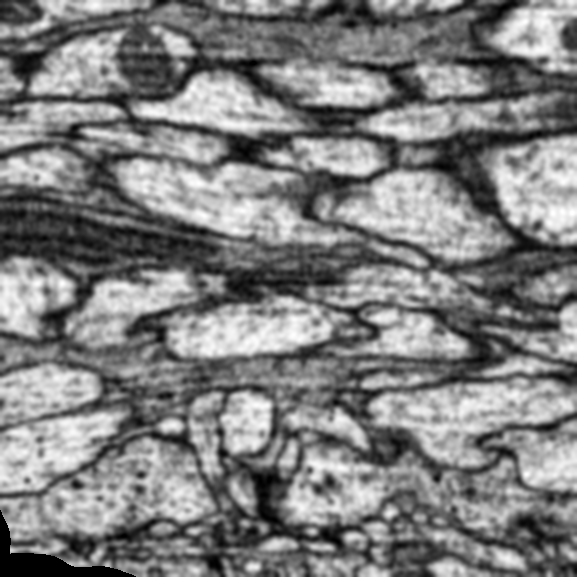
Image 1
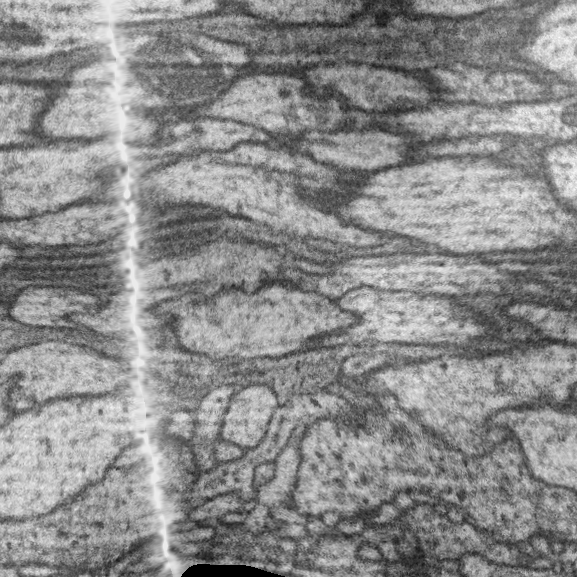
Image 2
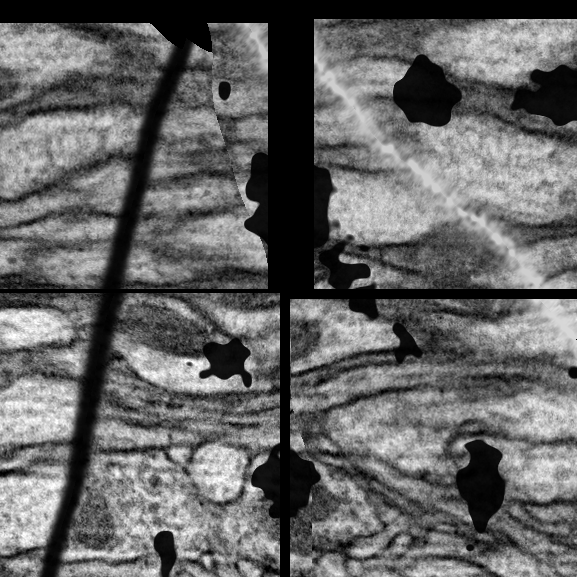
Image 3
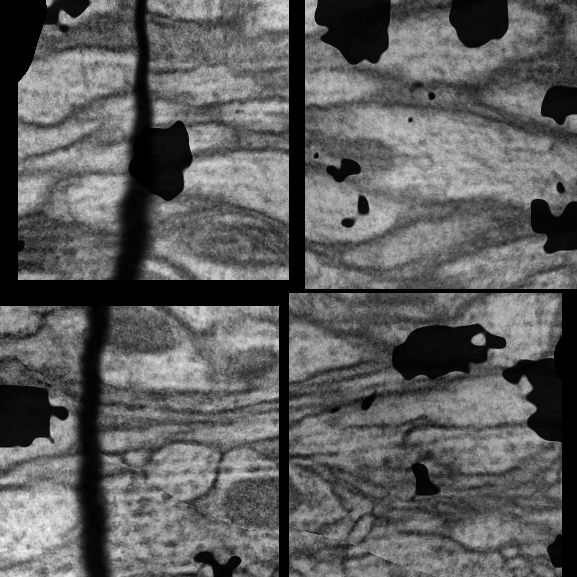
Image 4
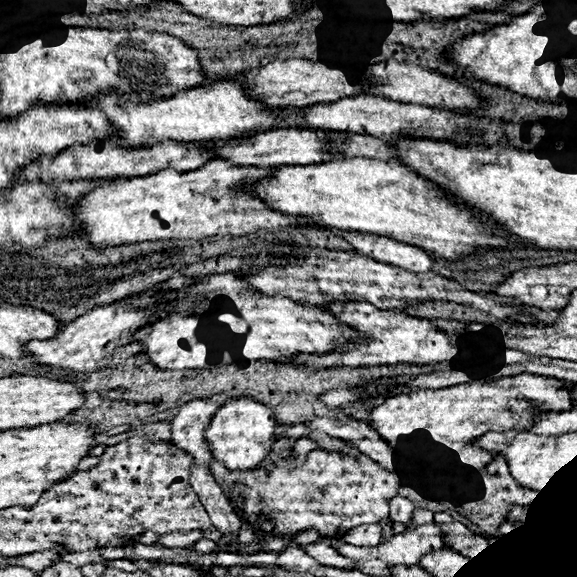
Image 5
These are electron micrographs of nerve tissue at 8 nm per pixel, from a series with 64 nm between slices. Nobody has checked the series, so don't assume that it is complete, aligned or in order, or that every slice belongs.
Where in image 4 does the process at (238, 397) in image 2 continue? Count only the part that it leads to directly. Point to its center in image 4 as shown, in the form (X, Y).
(184, 470)

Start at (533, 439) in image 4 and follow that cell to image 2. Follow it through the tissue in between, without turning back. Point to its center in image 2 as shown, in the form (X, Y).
(558, 447)

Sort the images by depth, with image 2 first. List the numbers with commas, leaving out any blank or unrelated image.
2, 1, 5, 3, 4

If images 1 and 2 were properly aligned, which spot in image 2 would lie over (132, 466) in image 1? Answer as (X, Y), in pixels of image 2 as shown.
(133, 479)

